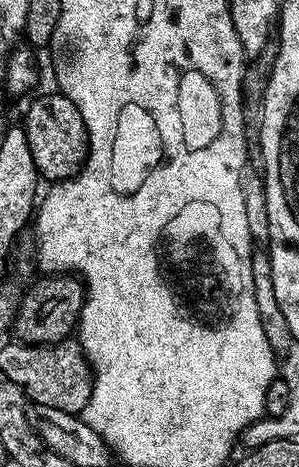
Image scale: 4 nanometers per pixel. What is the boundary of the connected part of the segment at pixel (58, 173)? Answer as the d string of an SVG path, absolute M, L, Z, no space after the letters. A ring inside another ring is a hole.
M55 94L38 96L29 105L28 112L22 120L30 153L34 153L34 165L48 181L73 179L83 169L84 162L88 159L88 130L86 121L82 121L82 113L67 95Z

